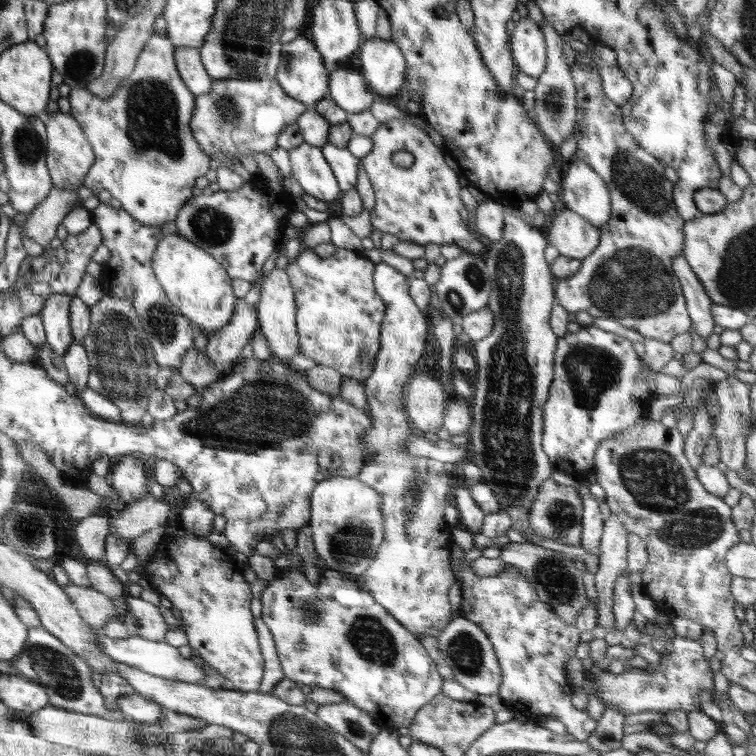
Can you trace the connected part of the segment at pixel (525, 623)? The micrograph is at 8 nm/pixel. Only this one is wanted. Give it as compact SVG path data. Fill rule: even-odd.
M466 565L457 574L456 582L462 591L460 616L477 624L492 642L502 671L499 695L506 706L512 711L524 709L528 714L535 716L555 715L565 724L567 734L571 734L576 740L586 741L596 728L597 722L588 714L588 711L574 708L571 701L574 690L565 669L568 660L576 657L576 648L581 643L581 632L577 627L564 624L559 616L552 612L550 606L538 598L536 589L515 566L506 565L496 576L479 576Z

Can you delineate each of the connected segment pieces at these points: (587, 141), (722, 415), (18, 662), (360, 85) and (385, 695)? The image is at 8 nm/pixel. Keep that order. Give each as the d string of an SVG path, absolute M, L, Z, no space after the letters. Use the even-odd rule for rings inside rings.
M575 56L575 64L573 64L573 66L570 66L571 75L572 75L572 78L573 78L573 81L574 81L574 84L576 87L576 102L577 102L577 107L578 107L577 115L575 118L576 126L574 127L574 130L573 130L573 134L576 138L576 152L575 152L574 157L577 158L578 160L584 162L585 164L588 164L588 166L590 166L592 169L594 169L604 179L604 182L607 183L607 187L608 187L608 190L610 193L610 198L611 198L611 214L612 215L610 217L610 220L608 221L608 224L606 224L606 228L604 228L602 230L598 246L592 251L592 254L586 256L586 258L581 259L580 268L575 273L568 275L566 278L560 279L559 284L556 284L555 302L558 303L562 308L565 308L568 312L576 313L579 310L586 310L586 312L588 312L588 314L591 314L594 318L598 318L598 317L612 318L612 319L615 318L618 322L620 322L620 324L622 324L623 326L626 326L628 328L632 328L632 330L636 330L636 332L639 332L640 334L645 336L645 338L652 339L652 340L659 340L660 342L669 343L674 338L674 336L676 336L677 334L688 331L691 326L691 318L690 318L689 312L687 311L687 306L685 303L685 296L683 295L679 278L675 275L675 272L673 271L673 268L672 268L672 263L673 263L675 256L676 255L683 256L683 244L684 244L684 229L683 228L685 225L685 220L680 216L680 213L676 210L676 207L674 206L674 201L673 201L673 196L672 196L674 183L669 181L666 178L666 174L664 173L665 168L664 168L664 166L662 166L662 164L660 164L660 160L656 159L654 156L652 156L652 154L650 154L650 152L645 151L644 148L642 148L636 142L636 139L634 139L633 136L628 132L628 129L626 128L626 125L625 125L625 122L623 119L621 106L619 104L616 104L615 102L612 102L604 94L603 86L602 86L602 83L600 84L600 80L598 80L598 78L596 78L594 73L592 73L591 71L586 71L584 69L581 69L579 67L579 62L577 62L576 58L577 58L577 56Z
M706 347L702 355L702 361L709 363L711 366L723 370L728 374L726 380L717 382L714 392L718 398L720 411L716 417L716 426L713 429L712 437L716 438L716 442L720 445L720 460L724 462L728 468L738 470L745 466L746 460L746 436L753 430L755 423L752 423L752 402L750 399L751 386L744 384L736 377L738 370L737 360L728 360L722 357L716 349Z
M42 626L30 629L26 646L20 656L10 662L10 665L22 676L44 685L50 693L50 703L56 707L96 715L109 721L121 721L126 718L118 707L105 706L98 687L92 683L91 668L86 660L72 652Z
M348 63L330 73L328 96L348 114L370 109L374 100L374 94L370 92L370 86L362 76L360 69L353 69Z
M291 568L286 575L278 574L274 579L269 581L269 585L265 591L260 595L262 612L261 619L266 623L266 626L272 633L277 655L282 667L282 672L286 678L293 680L297 685L311 686L312 689L328 689L335 690L343 694L347 698L348 703L352 703L360 710L367 712L377 725L382 729L388 731L396 730L396 728L409 728L416 716L416 712L420 710L425 704L428 704L434 696L441 692L443 684L443 676L437 671L435 662L423 648L419 640L410 632L399 620L396 620L381 604L378 604L371 593L366 590L361 583L361 579L352 574L342 574L336 570L328 568L322 571L319 582L316 584L321 588L321 594L318 594L318 588L314 588L312 584L306 579L304 572L298 568Z

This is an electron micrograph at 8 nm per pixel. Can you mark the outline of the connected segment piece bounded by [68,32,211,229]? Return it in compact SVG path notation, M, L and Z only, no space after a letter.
M155 32L138 53L132 72L111 97L103 99L88 90L71 90L68 96L70 114L83 127L95 152L95 165L87 172L83 185L95 194L106 190L137 221L159 229L165 222L175 220L180 208L193 197L196 178L206 174L211 162L191 131L195 94L188 90L179 75L175 65L175 49L166 34Z

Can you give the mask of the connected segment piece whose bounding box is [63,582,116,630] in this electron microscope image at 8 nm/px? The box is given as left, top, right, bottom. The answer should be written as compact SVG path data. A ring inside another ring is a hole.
M68 583L63 588L75 604L80 616L95 630L103 627L109 620L116 618L115 605L111 597L90 587Z

